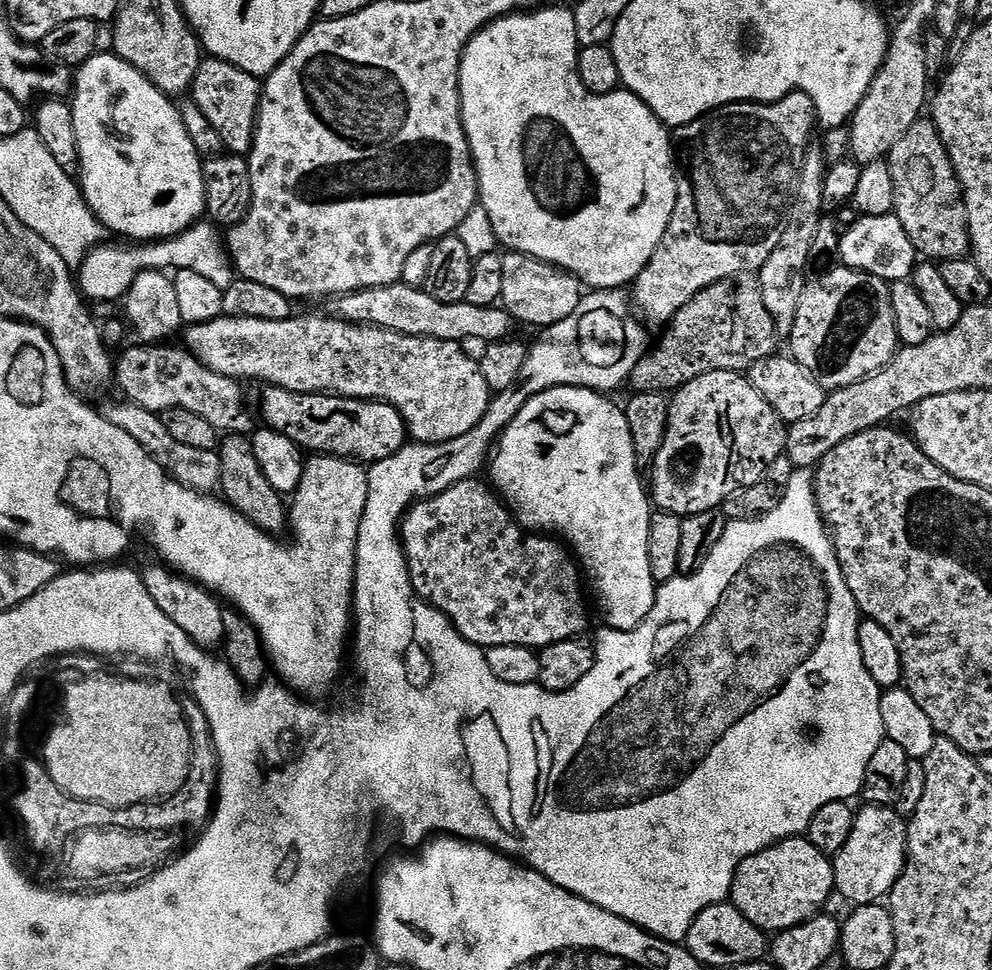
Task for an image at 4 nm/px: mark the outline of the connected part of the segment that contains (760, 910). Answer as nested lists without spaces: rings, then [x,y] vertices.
[[[806,838],[780,840],[766,850],[747,856],[738,866],[730,902],[749,922],[764,932],[785,932],[825,911],[824,903],[834,896],[832,860]]]

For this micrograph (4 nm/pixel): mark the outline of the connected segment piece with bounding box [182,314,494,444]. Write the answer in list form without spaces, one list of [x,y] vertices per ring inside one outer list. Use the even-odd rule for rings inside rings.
[[[293,315],[291,320],[283,320],[282,322],[266,322],[258,318],[233,318],[232,316],[219,316],[217,320],[211,320],[205,324],[190,324],[183,329],[182,340],[183,347],[191,352],[194,358],[198,358],[198,362],[202,362],[202,366],[206,366],[210,370],[214,370],[218,374],[226,374],[230,378],[241,382],[249,382],[248,380],[261,380],[264,386],[281,388],[282,390],[290,390],[291,392],[301,392],[302,394],[331,394],[333,396],[345,396],[346,398],[354,398],[355,400],[381,400],[390,406],[394,406],[394,410],[398,410],[398,414],[402,414],[402,418],[408,427],[408,435],[417,444],[441,444],[442,442],[450,442],[454,438],[462,438],[462,434],[470,434],[470,430],[474,430],[474,426],[478,426],[478,422],[482,422],[482,418],[486,414],[489,402],[492,401],[493,392],[486,386],[486,378],[482,378],[482,370],[477,361],[471,360],[462,349],[459,343],[454,340],[431,340],[430,338],[422,338],[421,336],[403,336],[397,332],[390,332],[385,328],[374,328],[371,326],[361,326],[358,324],[349,324],[347,320],[339,318],[331,318],[327,320],[324,316],[300,316]]]

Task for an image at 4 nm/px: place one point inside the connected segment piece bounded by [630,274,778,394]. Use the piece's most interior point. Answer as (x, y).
(726, 328)

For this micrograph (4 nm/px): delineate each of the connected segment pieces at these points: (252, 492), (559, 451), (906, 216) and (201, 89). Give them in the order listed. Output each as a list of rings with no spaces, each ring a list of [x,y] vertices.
[[[225,435],[219,441],[220,453],[220,487],[223,499],[238,514],[242,514],[254,526],[264,532],[277,534],[289,527],[290,512],[286,507],[285,497],[281,496],[270,482],[266,482],[266,474],[262,474],[262,466],[258,466],[258,458],[254,458],[254,446],[247,435]]]
[[[551,388],[534,398],[530,398],[526,402],[526,406],[522,406],[518,418],[514,418],[514,422],[510,422],[510,426],[501,434],[500,439],[494,445],[494,451],[490,456],[493,480],[491,480],[491,483],[521,528],[533,534],[565,536],[565,538],[560,538],[563,538],[570,545],[571,551],[574,553],[591,591],[592,588],[596,591],[596,600],[600,603],[601,610],[604,611],[605,625],[619,632],[629,632],[637,628],[647,618],[656,601],[658,585],[656,579],[650,574],[650,554],[648,553],[650,518],[654,511],[654,505],[649,493],[646,491],[645,481],[644,484],[640,481],[639,470],[641,471],[641,469],[638,467],[634,442],[628,429],[628,420],[624,417],[623,411],[619,407],[615,408],[608,400],[611,399],[607,395],[594,392],[591,388]]]
[[[920,118],[916,124],[910,126],[908,132],[903,134],[888,152],[886,159],[890,166],[890,178],[894,178],[894,215],[898,222],[902,222],[902,230],[906,230],[917,253],[928,262],[965,259],[969,255],[972,243],[968,233],[964,191],[960,189],[960,179],[956,177],[950,154],[931,119]]]
[[[204,58],[198,66],[190,96],[196,100],[207,121],[218,132],[225,149],[232,154],[247,154],[251,152],[252,140],[256,137],[256,116],[260,113],[261,91],[261,81],[246,74],[246,70],[225,60]]]

